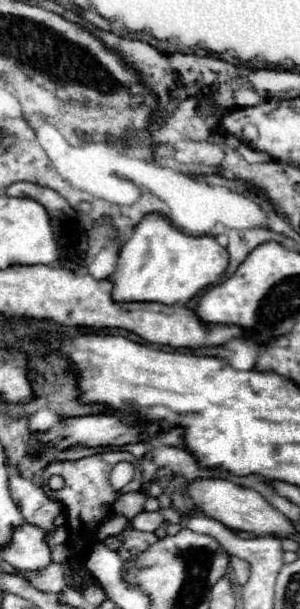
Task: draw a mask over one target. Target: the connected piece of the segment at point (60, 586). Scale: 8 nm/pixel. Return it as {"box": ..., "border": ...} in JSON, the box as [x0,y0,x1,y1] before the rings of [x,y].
{"box":[24,562,66,592],"border":[[[52,562],[48,568],[36,572],[24,572],[24,576],[30,580],[30,584],[34,584],[44,592],[62,592],[66,588],[62,564]]]}

